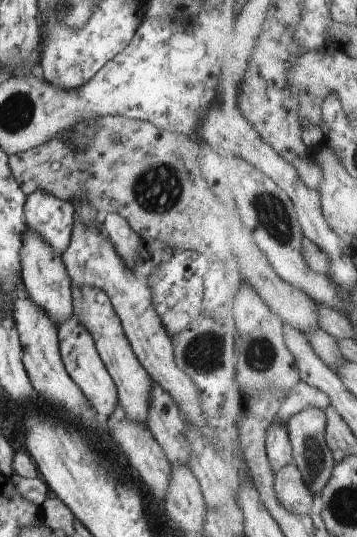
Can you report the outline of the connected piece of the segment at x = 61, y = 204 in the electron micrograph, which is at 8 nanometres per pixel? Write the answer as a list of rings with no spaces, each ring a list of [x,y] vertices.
[[[36,191],[24,203],[25,225],[50,243],[52,251],[62,255],[71,242],[74,229],[74,207],[49,193]]]

